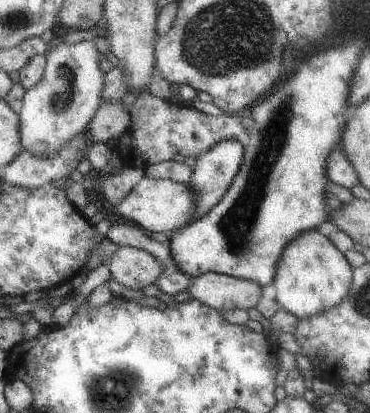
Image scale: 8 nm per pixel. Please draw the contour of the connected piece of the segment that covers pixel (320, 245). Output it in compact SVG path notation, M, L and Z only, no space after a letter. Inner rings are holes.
M318 228L304 230L293 237L281 251L276 269L271 283L276 287L278 306L296 315L298 320L337 307L349 292L353 272L346 256Z

